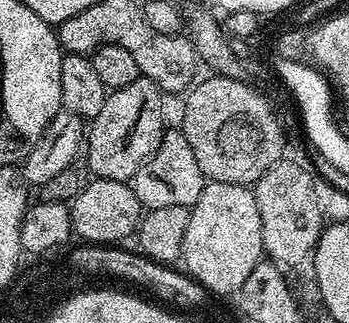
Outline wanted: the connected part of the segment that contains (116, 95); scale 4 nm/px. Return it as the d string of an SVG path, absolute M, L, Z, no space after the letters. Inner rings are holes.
M141 75L132 83L128 83L128 87L120 87L107 92L106 101L89 122L88 136L84 141L84 158L89 165L89 172L95 178L104 181L129 182L136 175L138 168L152 156L156 147L161 143L164 132L160 115L162 96L158 84Z

